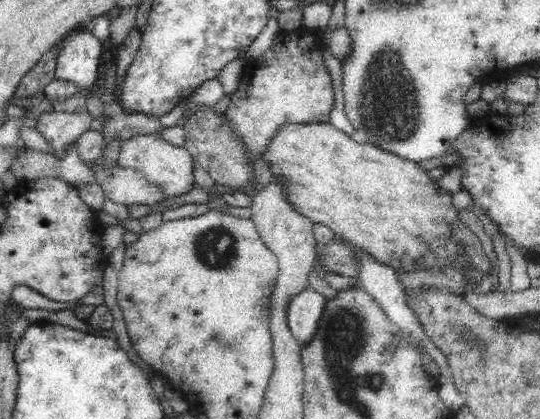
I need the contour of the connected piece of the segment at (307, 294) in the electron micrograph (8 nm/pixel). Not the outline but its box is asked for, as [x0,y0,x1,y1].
[285,286,325,345]

